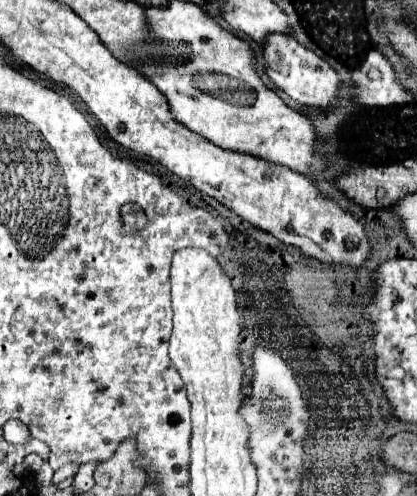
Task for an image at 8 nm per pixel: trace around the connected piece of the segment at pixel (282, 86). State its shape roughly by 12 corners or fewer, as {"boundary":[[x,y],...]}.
{"boundary":[[293,36],[263,44],[269,80],[295,102],[333,106],[337,72]]}

